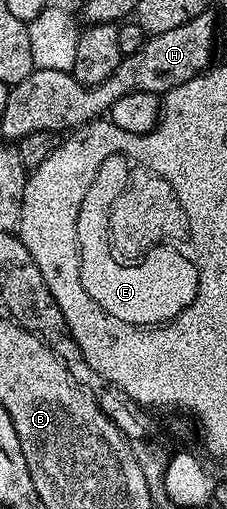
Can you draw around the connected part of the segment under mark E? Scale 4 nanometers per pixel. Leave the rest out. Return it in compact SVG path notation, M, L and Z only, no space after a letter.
M121 155L106 157L94 181L90 183L86 196L79 207L77 234L79 245L79 281L86 293L104 312L112 317L128 321L153 321L172 317L184 309L195 291L195 272L178 255L167 261L163 257L153 261L152 267L137 271L122 271L107 256L105 247L105 220L108 204L116 198L117 191L124 186L125 168Z

